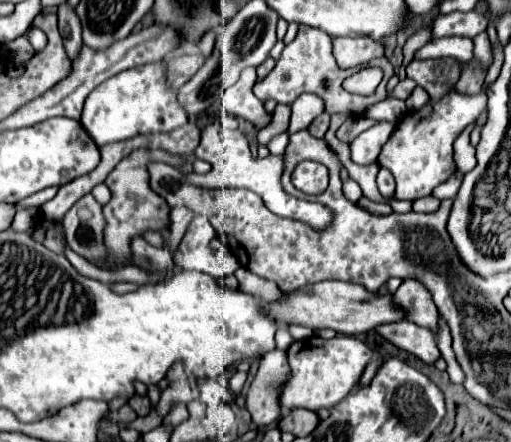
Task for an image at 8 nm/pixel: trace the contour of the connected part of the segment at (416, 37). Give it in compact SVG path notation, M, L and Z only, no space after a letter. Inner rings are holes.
M422 28L413 34L405 43L403 47L403 63L399 69L399 79L405 78L406 76L406 67L413 60L414 53L424 46L430 40L431 34L427 28Z

